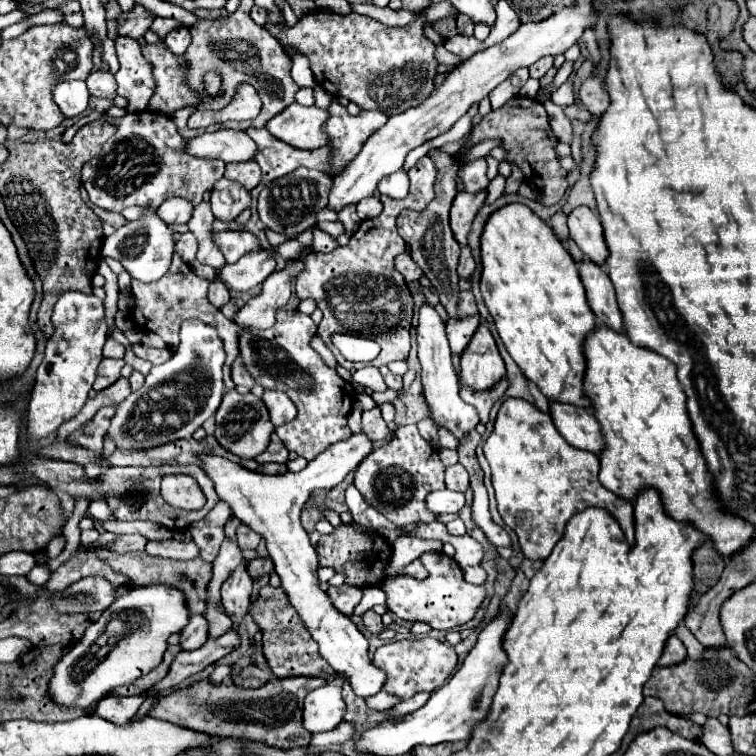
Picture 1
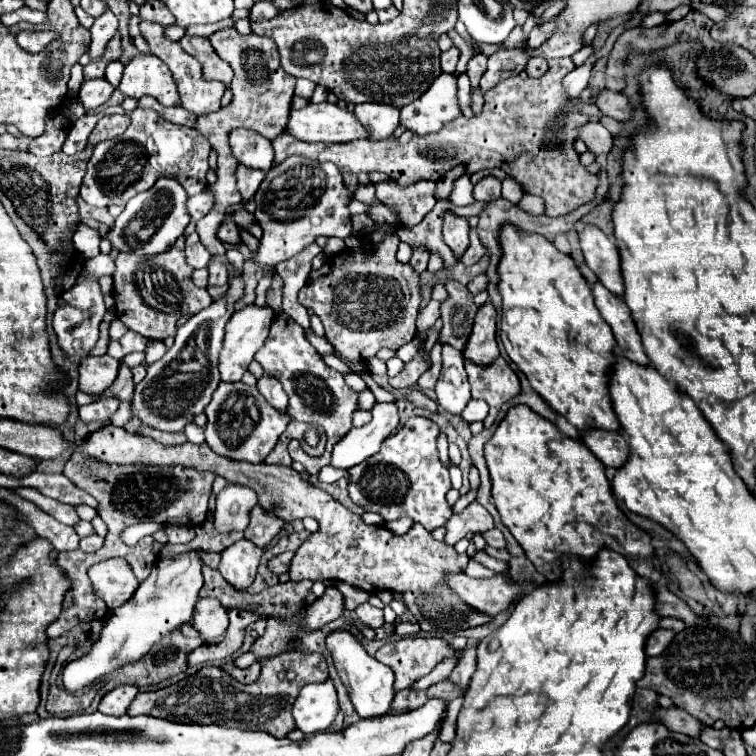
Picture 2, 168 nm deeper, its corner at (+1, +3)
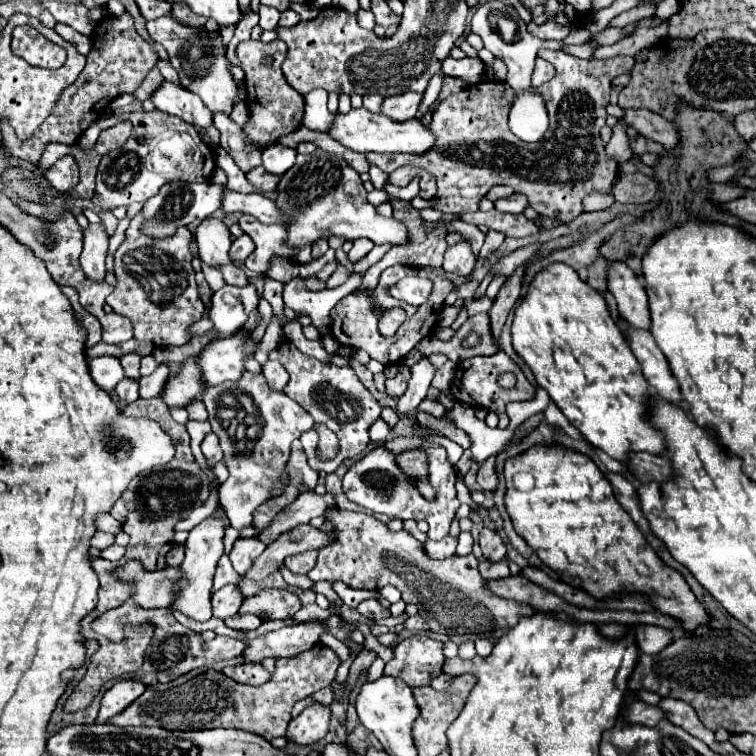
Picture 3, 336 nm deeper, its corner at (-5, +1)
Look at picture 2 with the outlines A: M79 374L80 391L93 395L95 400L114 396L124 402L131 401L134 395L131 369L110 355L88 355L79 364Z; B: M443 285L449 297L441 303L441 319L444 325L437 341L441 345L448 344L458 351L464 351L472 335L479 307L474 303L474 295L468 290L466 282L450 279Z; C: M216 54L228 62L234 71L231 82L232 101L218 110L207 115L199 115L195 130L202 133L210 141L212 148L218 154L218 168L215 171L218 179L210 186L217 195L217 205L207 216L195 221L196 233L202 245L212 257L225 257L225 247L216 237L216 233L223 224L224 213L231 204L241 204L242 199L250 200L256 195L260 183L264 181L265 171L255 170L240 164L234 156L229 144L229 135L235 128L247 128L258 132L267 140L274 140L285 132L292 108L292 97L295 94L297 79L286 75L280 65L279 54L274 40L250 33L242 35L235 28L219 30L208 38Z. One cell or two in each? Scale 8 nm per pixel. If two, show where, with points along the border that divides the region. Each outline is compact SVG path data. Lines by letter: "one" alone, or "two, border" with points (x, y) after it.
A: two, border (119, 361), (117, 373), (109, 386), (103, 392), (93, 395)
B: one
C: two, border (240, 164), (236, 169), (235, 178), (237, 189), (243, 198)

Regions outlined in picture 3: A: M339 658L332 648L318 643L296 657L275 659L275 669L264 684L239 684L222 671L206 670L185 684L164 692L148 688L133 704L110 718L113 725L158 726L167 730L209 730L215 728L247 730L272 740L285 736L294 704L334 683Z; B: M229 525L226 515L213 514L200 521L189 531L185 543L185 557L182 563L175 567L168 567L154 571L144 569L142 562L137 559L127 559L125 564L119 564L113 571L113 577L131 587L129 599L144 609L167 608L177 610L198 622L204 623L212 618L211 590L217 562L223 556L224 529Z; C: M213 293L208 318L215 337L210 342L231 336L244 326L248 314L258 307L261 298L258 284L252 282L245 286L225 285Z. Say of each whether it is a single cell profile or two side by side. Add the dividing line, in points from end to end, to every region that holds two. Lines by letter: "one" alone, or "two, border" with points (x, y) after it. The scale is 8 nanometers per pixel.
A: one
B: two, border (175, 568), (178, 570), (178, 574), (171, 584), (173, 596), (169, 607)
C: one

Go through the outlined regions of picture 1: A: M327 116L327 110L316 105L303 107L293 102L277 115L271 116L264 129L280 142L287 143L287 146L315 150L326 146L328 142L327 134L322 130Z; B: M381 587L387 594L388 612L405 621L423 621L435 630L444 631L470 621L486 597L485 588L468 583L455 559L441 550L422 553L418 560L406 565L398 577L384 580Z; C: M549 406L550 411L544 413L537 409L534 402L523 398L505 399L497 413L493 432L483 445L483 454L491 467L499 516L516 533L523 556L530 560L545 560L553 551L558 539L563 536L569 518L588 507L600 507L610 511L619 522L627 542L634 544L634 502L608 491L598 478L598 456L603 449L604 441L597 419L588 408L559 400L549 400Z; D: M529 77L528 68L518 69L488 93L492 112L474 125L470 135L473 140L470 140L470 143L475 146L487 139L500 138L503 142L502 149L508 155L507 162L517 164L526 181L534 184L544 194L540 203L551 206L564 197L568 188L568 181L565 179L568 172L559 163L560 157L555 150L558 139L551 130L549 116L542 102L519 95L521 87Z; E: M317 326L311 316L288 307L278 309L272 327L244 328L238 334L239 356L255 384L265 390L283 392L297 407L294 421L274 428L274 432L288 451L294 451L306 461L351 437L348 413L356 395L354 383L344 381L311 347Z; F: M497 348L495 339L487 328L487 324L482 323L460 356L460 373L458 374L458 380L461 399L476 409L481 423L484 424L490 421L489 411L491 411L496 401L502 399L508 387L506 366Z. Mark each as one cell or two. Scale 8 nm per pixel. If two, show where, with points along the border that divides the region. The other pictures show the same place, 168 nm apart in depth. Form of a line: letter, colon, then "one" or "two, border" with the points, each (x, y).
A: one
B: two, border (419, 560), (427, 572), (425, 578), (420, 579), (408, 574), (402, 574)
C: two, border (548, 411), (555, 429), (570, 444), (578, 448), (590, 450), (598, 455)
D: two, border (518, 95), (512, 96), (498, 109), (492, 110)
E: one
F: two, border (505, 378), (503, 377), (496, 384), (482, 391), (475, 391), (468, 386), (460, 387)

